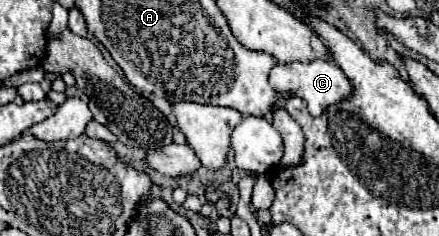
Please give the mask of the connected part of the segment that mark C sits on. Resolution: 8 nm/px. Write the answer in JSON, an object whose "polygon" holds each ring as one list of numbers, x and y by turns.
{"polygon":[[313,60,313,62,289,62,289,64,277,64,273,66,271,74,269,74,269,84,281,92,281,94,291,94,291,96,299,96,305,98,307,108,313,116,319,116,329,104,341,102,347,96,351,96,353,86,349,82,349,78,341,72,341,68,333,62,325,62,325,60]]}

